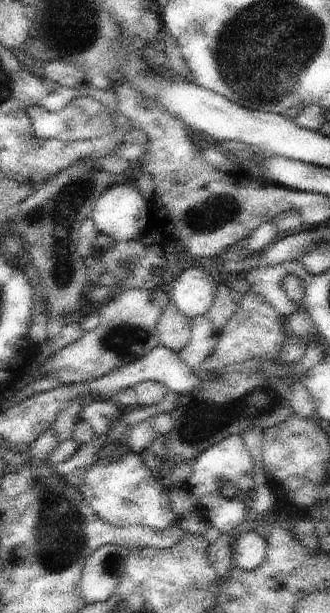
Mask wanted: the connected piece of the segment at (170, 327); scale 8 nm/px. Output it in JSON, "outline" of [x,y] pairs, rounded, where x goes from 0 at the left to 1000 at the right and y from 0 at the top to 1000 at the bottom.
{"outline":[[[515,488],[482,520],[482,560],[542,574],[576,556],[582,525],[585,519],[558,514]]]}

